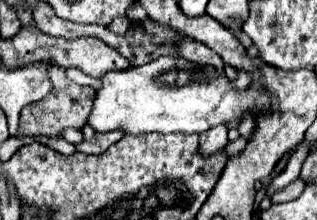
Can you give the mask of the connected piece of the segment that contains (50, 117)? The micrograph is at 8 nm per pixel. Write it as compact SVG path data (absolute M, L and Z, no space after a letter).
M53 66L51 72L51 82L53 82L53 92L49 96L45 96L43 100L39 102L33 102L33 104L27 104L23 110L21 110L21 120L19 120L19 136L17 138L23 138L23 136L39 136L39 134L45 134L45 136L59 136L61 130L65 128L83 128L85 122L87 122L87 116L91 112L91 104L93 104L93 98L95 98L95 88L91 86L79 86L75 82L71 82L67 76L65 76L65 68L59 68L59 66Z

